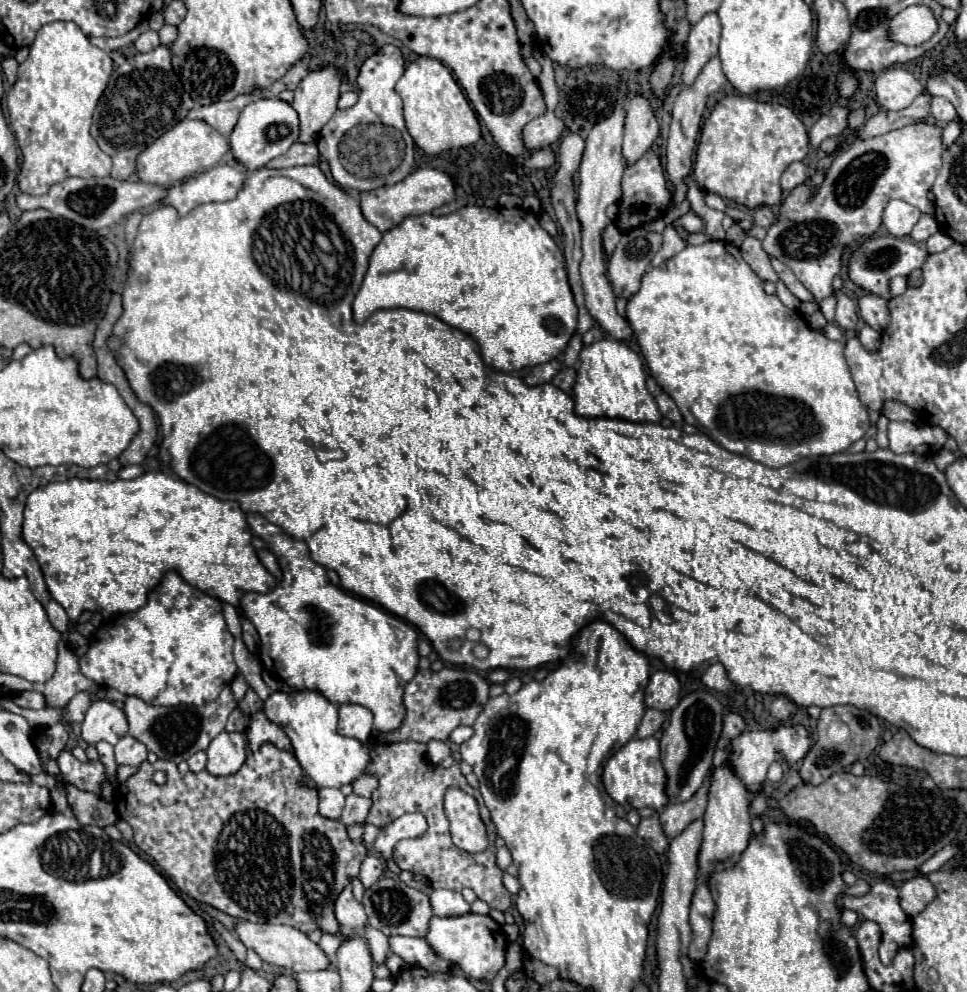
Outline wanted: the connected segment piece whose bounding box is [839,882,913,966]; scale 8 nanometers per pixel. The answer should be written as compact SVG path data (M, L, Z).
M879 882L879 884L871 886L869 894L865 894L861 898L845 896L839 902L841 902L841 908L855 910L865 920L873 920L873 922L877 922L881 926L883 940L881 940L881 946L879 946L879 956L881 956L881 962L885 966L889 966L893 962L893 958L895 958L899 948L913 944L913 940L911 940L911 918L901 910L901 906L899 906L899 892L897 892L897 888L893 884Z

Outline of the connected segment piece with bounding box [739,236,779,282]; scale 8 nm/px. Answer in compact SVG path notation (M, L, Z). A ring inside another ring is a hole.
M747 236L741 244L741 254L743 254L743 260L751 266L751 270L761 278L761 280L769 280L769 282L777 282L779 276L775 274L775 270L771 268L769 264L769 256L767 252L763 250L761 242L753 236Z

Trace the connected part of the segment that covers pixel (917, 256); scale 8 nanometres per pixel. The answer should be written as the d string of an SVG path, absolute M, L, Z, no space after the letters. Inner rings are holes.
M895 236L867 238L849 256L849 278L851 278L853 284L867 290L869 294L885 296L885 300L889 300L891 298L891 292L889 292L891 278L899 276L899 274L911 274L913 270L923 266L925 258L927 258L927 250L919 248L917 244L913 244L909 240L901 240L901 238L895 238Z

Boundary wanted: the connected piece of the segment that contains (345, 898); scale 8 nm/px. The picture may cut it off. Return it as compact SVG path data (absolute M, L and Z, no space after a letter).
M347 886L335 900L335 918L343 930L363 928L367 922L363 906L353 898L351 886Z

